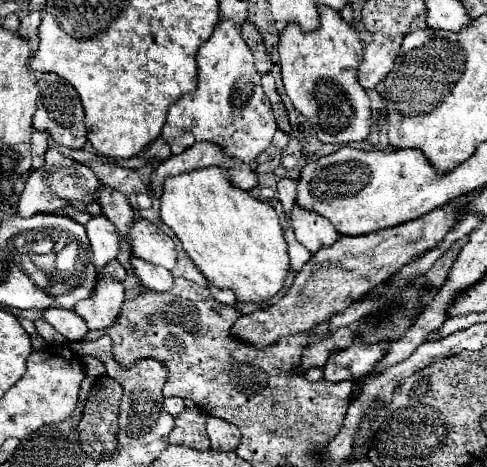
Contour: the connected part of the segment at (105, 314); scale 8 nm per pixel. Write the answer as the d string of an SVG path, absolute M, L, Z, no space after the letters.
M98 272L96 284L90 298L80 300L74 306L74 312L84 318L90 330L102 330L114 324L124 302L124 286L112 278Z

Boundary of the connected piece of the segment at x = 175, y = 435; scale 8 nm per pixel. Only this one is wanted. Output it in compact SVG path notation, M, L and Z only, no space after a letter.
M186 408L178 418L176 426L168 436L170 444L184 444L196 450L210 450L206 434L206 414L200 408Z

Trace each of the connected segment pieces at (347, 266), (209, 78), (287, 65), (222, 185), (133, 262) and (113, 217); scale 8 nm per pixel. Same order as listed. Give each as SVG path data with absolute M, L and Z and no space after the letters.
M464 196L408 224L400 224L396 228L380 230L366 236L342 236L332 246L320 248L320 252L316 252L312 260L298 272L292 288L276 304L238 318L238 322L234 324L234 334L238 336L238 340L250 346L266 348L278 336L308 332L318 322L330 320L332 314L344 312L370 288L376 288L384 280L392 278L404 264L438 246L446 232L460 220L458 206L468 200L470 196Z
M220 18L220 22L214 26L212 36L200 46L200 50L196 54L196 62L198 62L198 86L194 92L180 96L168 108L168 118L162 128L162 138L170 144L172 154L182 154L192 144L208 140L214 144L220 144L226 150L226 154L252 164L256 160L256 156L270 144L278 126L276 126L270 102L262 90L260 74L256 72L256 66L254 66L254 62L256 62L254 54L246 46L246 42L240 34L240 26L234 20Z
M318 6L320 12L320 26L314 32L302 32L296 22L290 22L284 32L280 34L278 42L278 54L280 54L280 68L282 68L282 82L286 88L288 98L292 100L294 108L302 112L310 124L316 128L318 138L322 142L330 144L346 144L346 142L356 142L364 140L370 130L370 100L358 84L358 64L362 56L362 42L360 34L354 24L348 24L342 20L342 16L328 8L328 6Z
M210 166L206 170L182 172L178 176L166 178L160 196L160 220L172 228L172 232L182 242L184 252L204 274L204 278L216 288L234 290L238 302L270 302L282 290L290 270L290 260L276 210L268 202L256 200L250 196L250 192L234 186L224 168Z
M136 256L130 258L130 268L136 274L136 278L150 290L158 290L158 292L166 292L168 288L172 288L172 274L166 268L148 264Z
M100 186L98 204L102 208L102 214L118 228L118 236L128 238L128 228L134 220L134 212L128 200L118 190L112 190L110 186Z

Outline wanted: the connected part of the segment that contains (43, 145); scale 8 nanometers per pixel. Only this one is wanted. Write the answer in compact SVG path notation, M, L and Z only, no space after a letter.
M34 132L32 136L32 170L38 170L44 166L44 154L48 150L50 136L46 132Z

